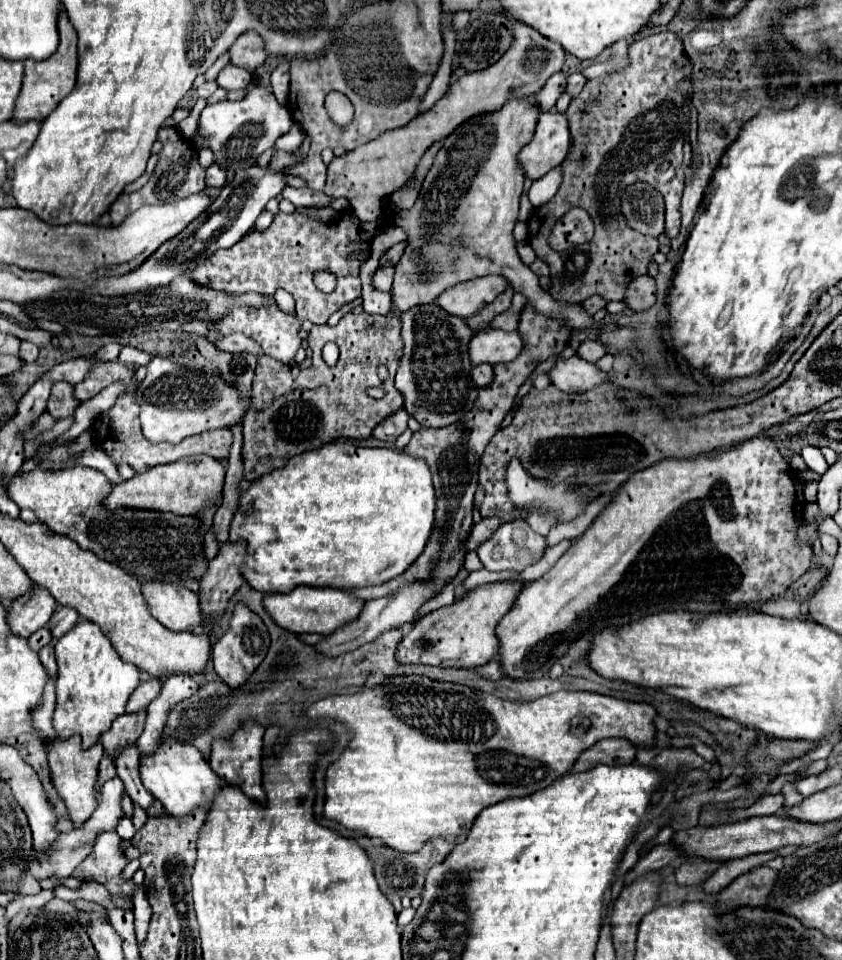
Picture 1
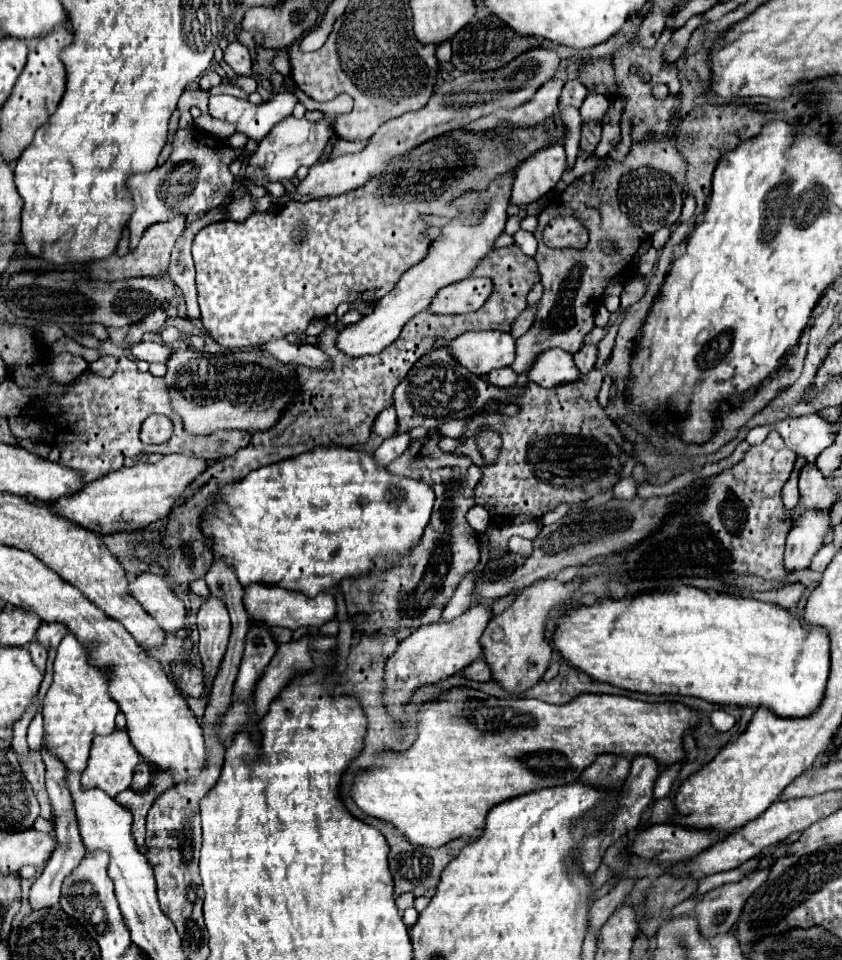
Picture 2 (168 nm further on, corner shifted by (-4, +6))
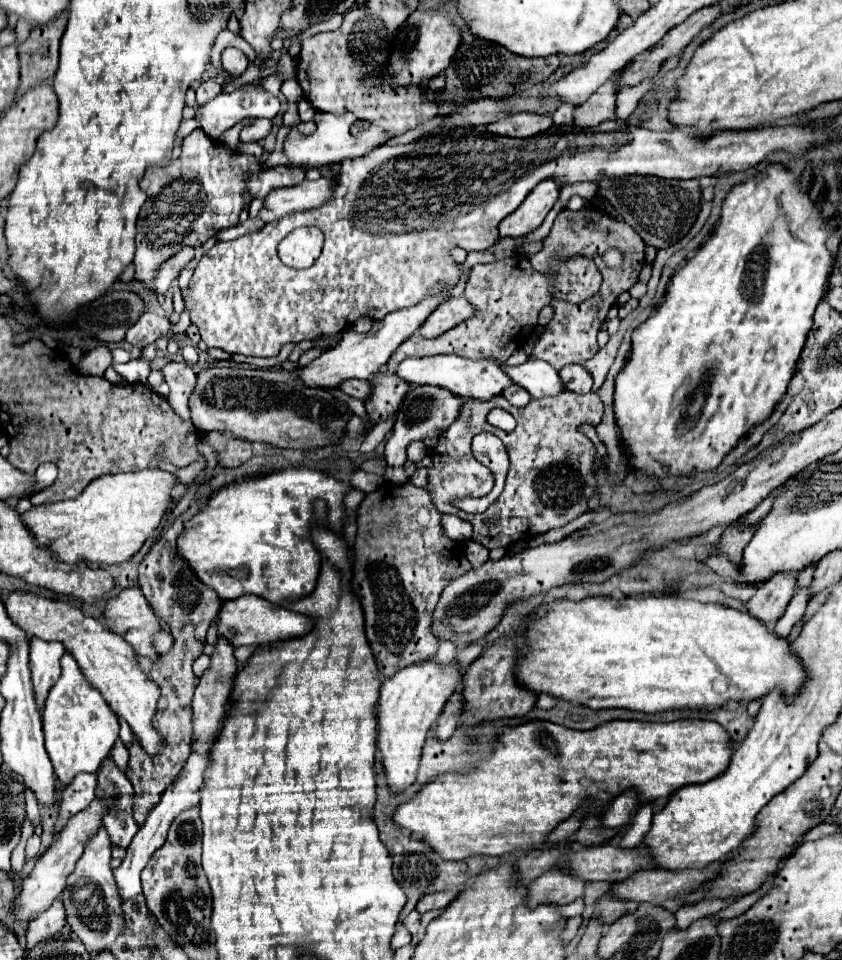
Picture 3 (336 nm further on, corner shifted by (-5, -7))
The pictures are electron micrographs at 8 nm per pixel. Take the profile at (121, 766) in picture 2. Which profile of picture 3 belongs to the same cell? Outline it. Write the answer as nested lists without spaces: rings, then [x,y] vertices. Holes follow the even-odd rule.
[[[96,798],[96,800],[92,800],[86,810],[78,812],[76,816],[72,816],[68,820],[68,824],[56,836],[56,842],[52,844],[52,848],[40,860],[36,860],[34,870],[22,880],[20,892],[16,894],[14,908],[12,908],[14,920],[32,922],[38,914],[42,914],[44,910],[48,910],[56,898],[60,898],[62,890],[66,888],[66,878],[74,872],[74,866],[80,860],[86,842],[96,834],[98,826],[102,824],[102,818],[106,814],[106,804],[110,804],[110,798],[104,798],[104,800],[98,800]]]

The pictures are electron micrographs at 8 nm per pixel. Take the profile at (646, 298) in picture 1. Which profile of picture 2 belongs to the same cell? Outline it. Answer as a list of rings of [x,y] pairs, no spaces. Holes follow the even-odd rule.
[[[639,275],[635,279],[631,279],[625,287],[623,287],[623,293],[621,293],[621,307],[627,309],[631,305],[635,305],[637,301],[641,301],[647,293],[647,285],[645,285],[645,279]]]

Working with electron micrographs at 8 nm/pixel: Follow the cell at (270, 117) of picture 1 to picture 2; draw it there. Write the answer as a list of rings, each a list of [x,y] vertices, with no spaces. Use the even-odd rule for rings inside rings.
[[[287,91],[259,105],[233,95],[213,95],[209,97],[209,113],[215,119],[233,123],[237,133],[243,133],[247,139],[261,141],[279,121],[291,115],[295,103],[295,95]]]

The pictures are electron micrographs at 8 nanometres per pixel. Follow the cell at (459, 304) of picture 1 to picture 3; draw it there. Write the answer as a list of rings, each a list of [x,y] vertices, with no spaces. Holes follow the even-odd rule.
[[[464,296],[448,298],[426,318],[426,324],[422,324],[420,334],[424,338],[438,338],[446,330],[454,328],[456,324],[464,322],[470,316],[472,316],[472,304]]]

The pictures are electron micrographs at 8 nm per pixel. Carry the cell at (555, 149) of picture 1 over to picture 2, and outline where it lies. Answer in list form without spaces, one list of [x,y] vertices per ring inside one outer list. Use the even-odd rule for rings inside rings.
[[[553,143],[549,147],[539,149],[517,167],[511,203],[527,205],[531,201],[541,199],[557,185],[565,169],[567,163],[563,143]]]

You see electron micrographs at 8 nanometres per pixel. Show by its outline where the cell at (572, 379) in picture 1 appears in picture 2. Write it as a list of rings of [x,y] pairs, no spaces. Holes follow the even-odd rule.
[[[553,349],[537,357],[537,363],[533,363],[533,371],[527,371],[527,377],[543,387],[553,387],[581,379],[581,371],[577,369],[571,353]]]

